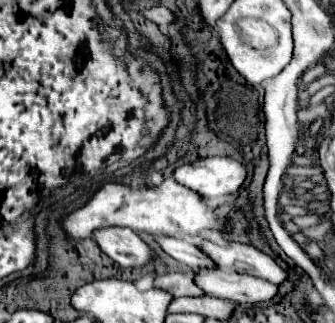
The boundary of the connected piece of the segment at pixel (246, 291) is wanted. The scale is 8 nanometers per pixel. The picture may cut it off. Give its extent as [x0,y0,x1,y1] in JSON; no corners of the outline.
[192,267,278,305]

